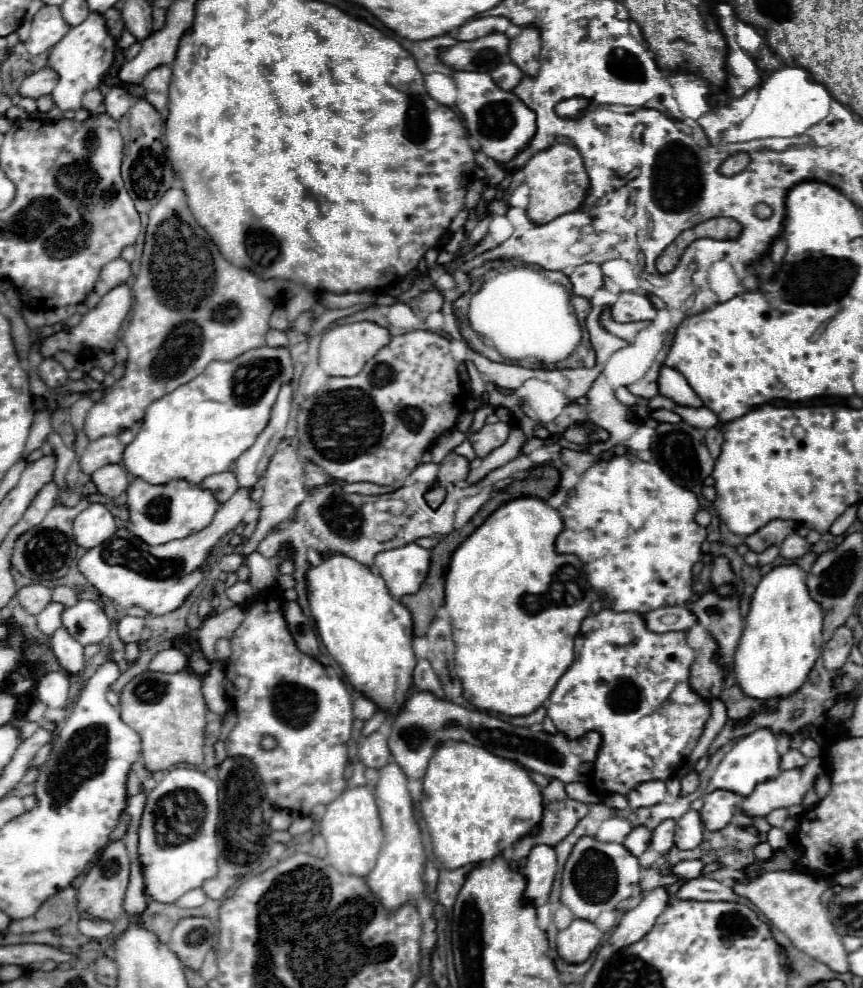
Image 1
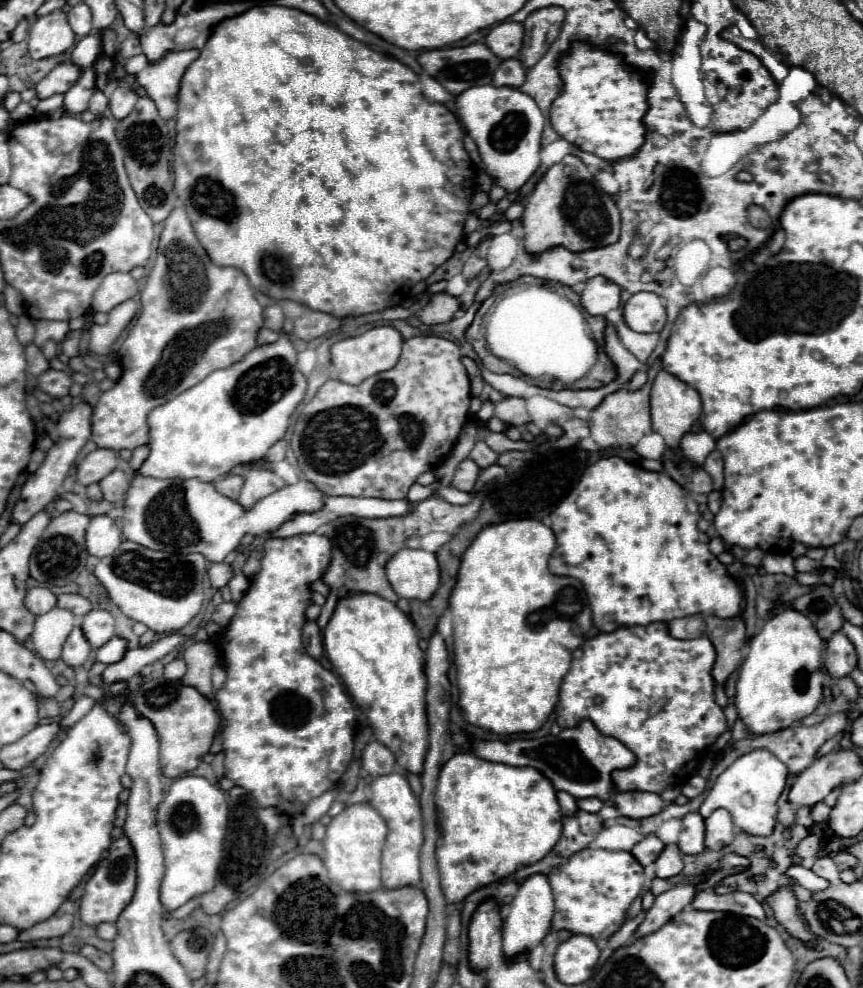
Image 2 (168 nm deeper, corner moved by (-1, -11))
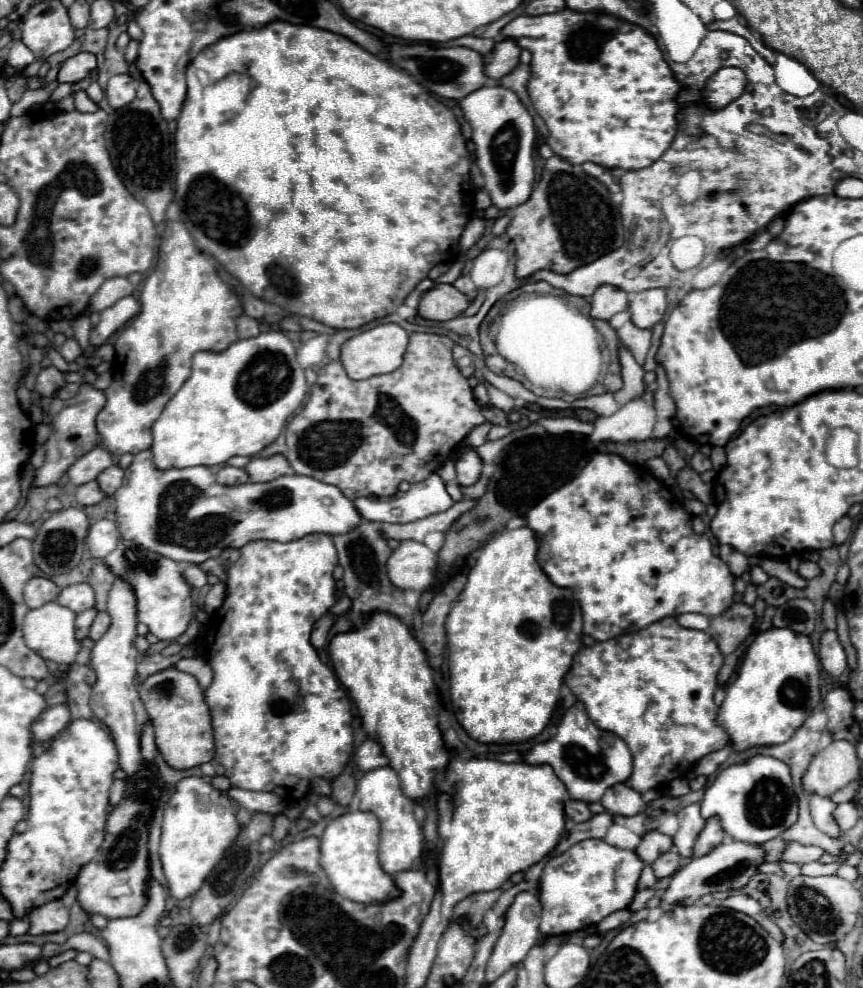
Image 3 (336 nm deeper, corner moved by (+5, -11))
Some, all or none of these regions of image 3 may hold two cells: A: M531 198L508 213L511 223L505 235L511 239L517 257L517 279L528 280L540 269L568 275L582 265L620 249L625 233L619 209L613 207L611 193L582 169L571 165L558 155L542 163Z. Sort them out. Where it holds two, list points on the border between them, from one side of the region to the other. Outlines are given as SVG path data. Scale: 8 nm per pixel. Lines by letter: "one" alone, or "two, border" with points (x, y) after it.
A: one

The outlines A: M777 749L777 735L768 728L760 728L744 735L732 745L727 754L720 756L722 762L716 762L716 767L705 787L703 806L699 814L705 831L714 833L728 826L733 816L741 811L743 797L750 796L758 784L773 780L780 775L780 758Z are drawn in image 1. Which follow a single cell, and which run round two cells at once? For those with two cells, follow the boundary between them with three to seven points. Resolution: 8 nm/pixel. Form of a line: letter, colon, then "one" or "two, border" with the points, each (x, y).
A: two, border (706, 792), (725, 789), (738, 793), (742, 797)

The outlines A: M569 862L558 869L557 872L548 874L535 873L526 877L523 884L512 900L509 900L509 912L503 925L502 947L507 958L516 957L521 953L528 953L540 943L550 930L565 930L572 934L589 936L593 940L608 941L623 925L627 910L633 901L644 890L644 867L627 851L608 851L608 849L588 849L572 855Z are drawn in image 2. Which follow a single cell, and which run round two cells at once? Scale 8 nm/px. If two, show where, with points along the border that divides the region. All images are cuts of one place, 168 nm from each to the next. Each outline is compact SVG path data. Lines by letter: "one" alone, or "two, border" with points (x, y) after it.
A: two, border (548, 874), (553, 896), (552, 929)

